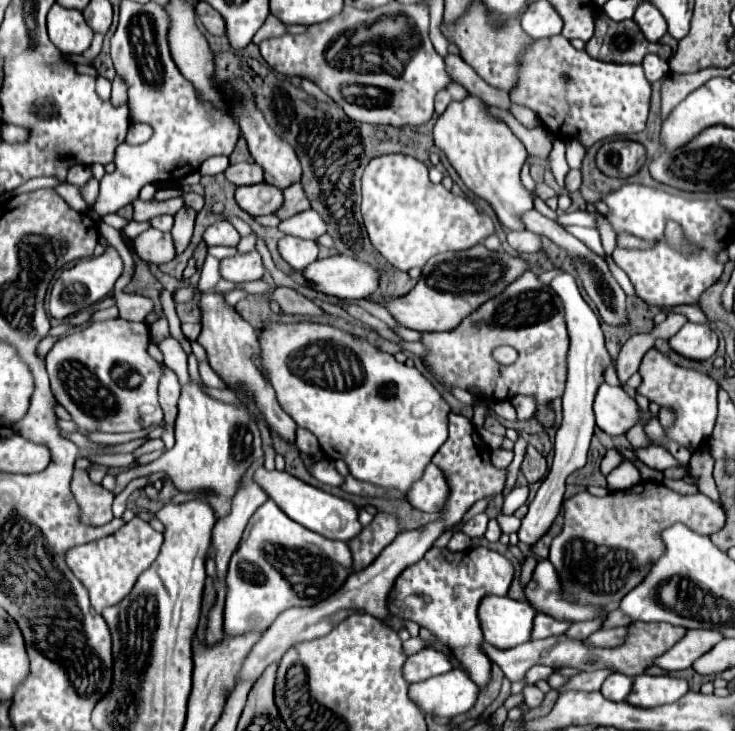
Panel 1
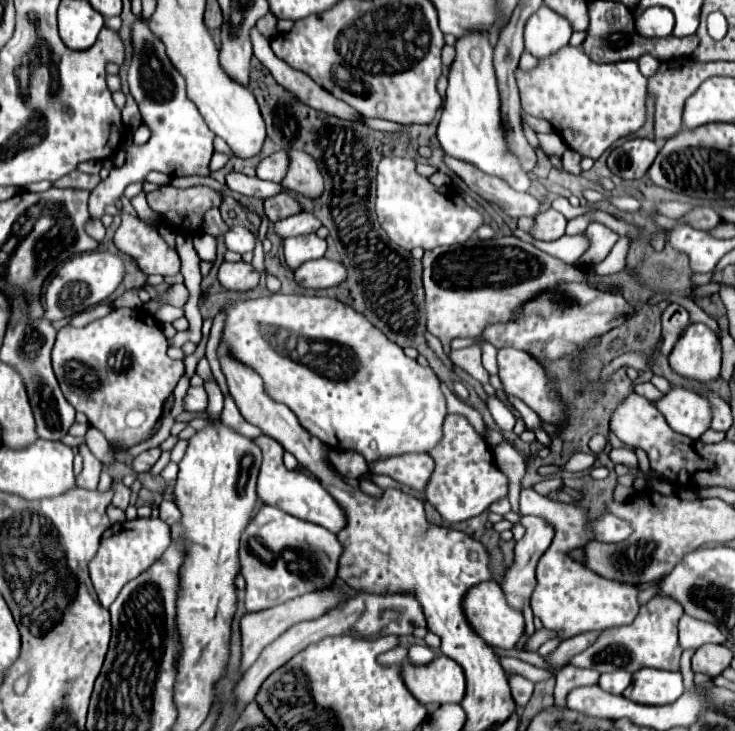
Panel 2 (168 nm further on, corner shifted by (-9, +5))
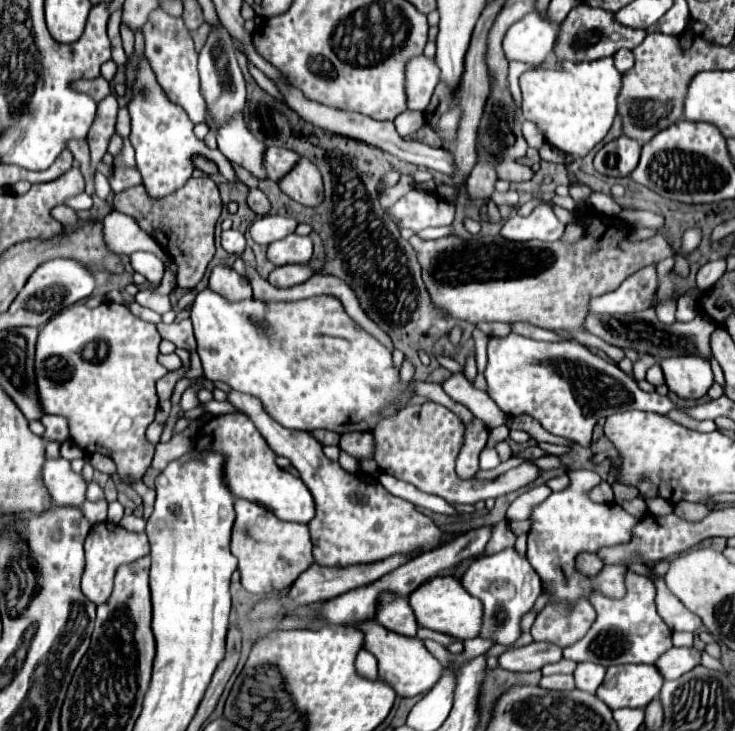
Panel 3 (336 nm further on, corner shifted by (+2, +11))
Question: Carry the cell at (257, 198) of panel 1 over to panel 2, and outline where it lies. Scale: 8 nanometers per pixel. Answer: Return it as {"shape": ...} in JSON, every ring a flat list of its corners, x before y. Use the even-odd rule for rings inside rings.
{"shape":[[228,173,226,185,236,193,246,195,246,197,254,197,254,199,266,199,266,197,278,195,282,191,282,187,278,183,268,183,258,177,246,177,242,173]]}

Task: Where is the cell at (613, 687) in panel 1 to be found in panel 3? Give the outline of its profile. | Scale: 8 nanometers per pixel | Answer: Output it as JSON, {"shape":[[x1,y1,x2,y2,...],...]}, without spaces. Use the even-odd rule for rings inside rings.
{"shape":[[579,663,573,677,575,677,575,685,581,691,587,693,595,693,597,687,603,683,607,669,597,665,597,663]]}

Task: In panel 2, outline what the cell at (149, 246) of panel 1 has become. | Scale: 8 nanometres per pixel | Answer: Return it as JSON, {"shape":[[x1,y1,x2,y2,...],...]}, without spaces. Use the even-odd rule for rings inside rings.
{"shape":[[122,213,122,225,114,233,114,245,136,259,146,275,172,277,180,273,180,257,170,249,164,239,150,225,142,223,138,217]]}

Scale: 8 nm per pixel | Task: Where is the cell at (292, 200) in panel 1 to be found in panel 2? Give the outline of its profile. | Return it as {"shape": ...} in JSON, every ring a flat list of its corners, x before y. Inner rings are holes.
{"shape":[[278,193,264,201,264,213,274,223,274,221,280,221,280,219,300,213,300,205,288,193]]}

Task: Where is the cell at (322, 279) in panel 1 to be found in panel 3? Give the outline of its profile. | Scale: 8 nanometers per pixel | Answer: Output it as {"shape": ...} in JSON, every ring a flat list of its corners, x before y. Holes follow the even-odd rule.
{"shape":[[289,263,285,267,277,267,275,271,271,271,269,275,269,283,275,285,275,287,293,287,293,285,299,285,299,283,305,283,315,271,305,263,305,265,299,265,299,263]]}

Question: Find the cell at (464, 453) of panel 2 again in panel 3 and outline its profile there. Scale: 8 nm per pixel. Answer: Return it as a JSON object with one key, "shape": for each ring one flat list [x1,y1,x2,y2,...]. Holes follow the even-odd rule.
{"shape":[[437,403,405,407,395,417,381,421,373,435,377,443,375,461,383,473,389,473,401,481,409,481,421,491,439,495,451,505,473,505,489,497,497,499,505,493,529,485,539,475,539,469,535,465,523,463,517,469,511,469,505,475,491,481,457,477,455,461,457,453,461,451,461,445,465,443,465,425,455,413]]}

